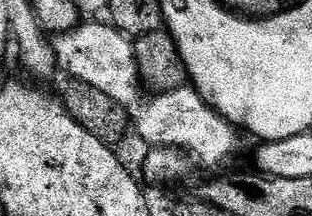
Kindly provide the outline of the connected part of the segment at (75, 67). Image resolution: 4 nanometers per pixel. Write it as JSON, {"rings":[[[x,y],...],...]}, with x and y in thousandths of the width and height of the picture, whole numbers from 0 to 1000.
{"rings":[[[349,102],[279,106],[237,130],[231,144],[189,157],[167,199],[183,306],[224,343],[228,370],[295,394],[321,431],[340,431],[359,468],[388,486],[404,519],[413,565],[442,602],[442,625],[484,685],[580,690],[612,741],[638,736],[660,773],[699,773],[763,681],[766,611],[728,569],[696,514],[683,514],[622,417],[619,398],[577,403],[551,426],[484,435],[474,458],[462,435],[458,389],[449,380],[442,287],[429,259],[429,199],[388,144],[375,144]]]}

